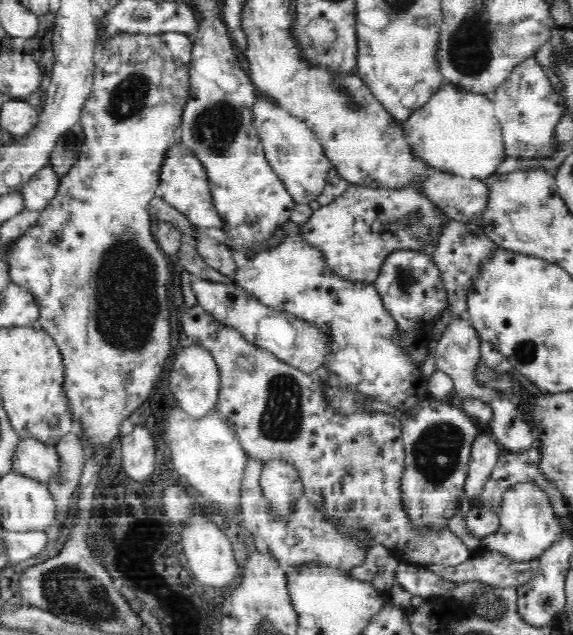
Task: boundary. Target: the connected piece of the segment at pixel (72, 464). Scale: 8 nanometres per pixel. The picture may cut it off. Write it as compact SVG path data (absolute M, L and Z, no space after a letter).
M74 431L64 435L54 446L59 456L59 469L53 477L47 479L45 485L55 500L57 513L65 515L63 511L67 511L79 485L87 454Z

